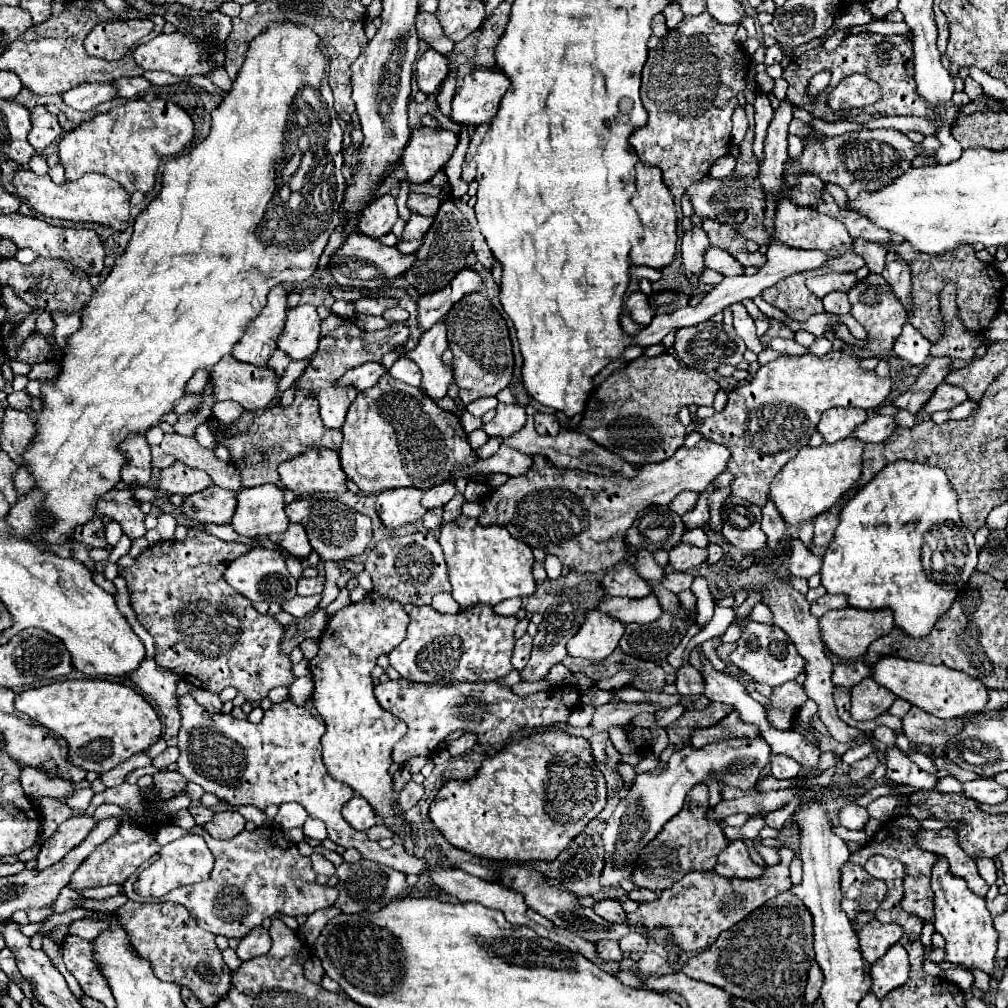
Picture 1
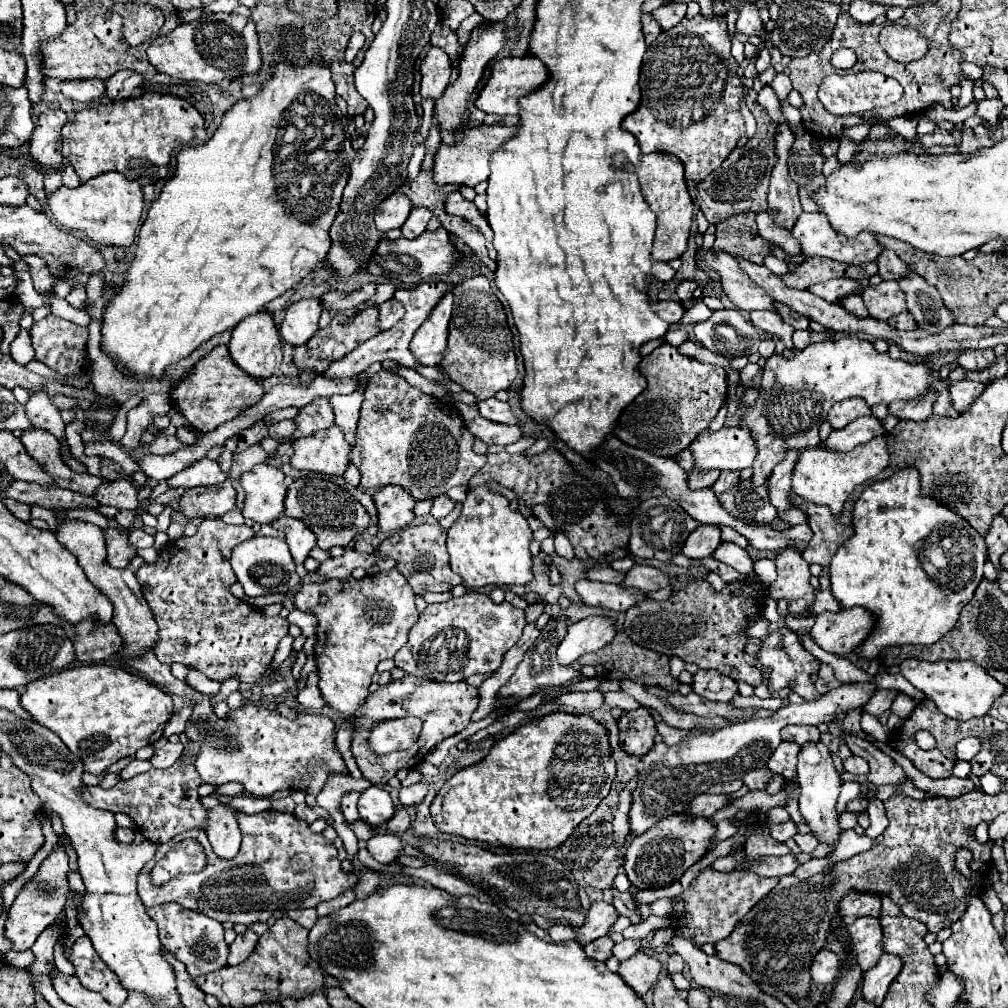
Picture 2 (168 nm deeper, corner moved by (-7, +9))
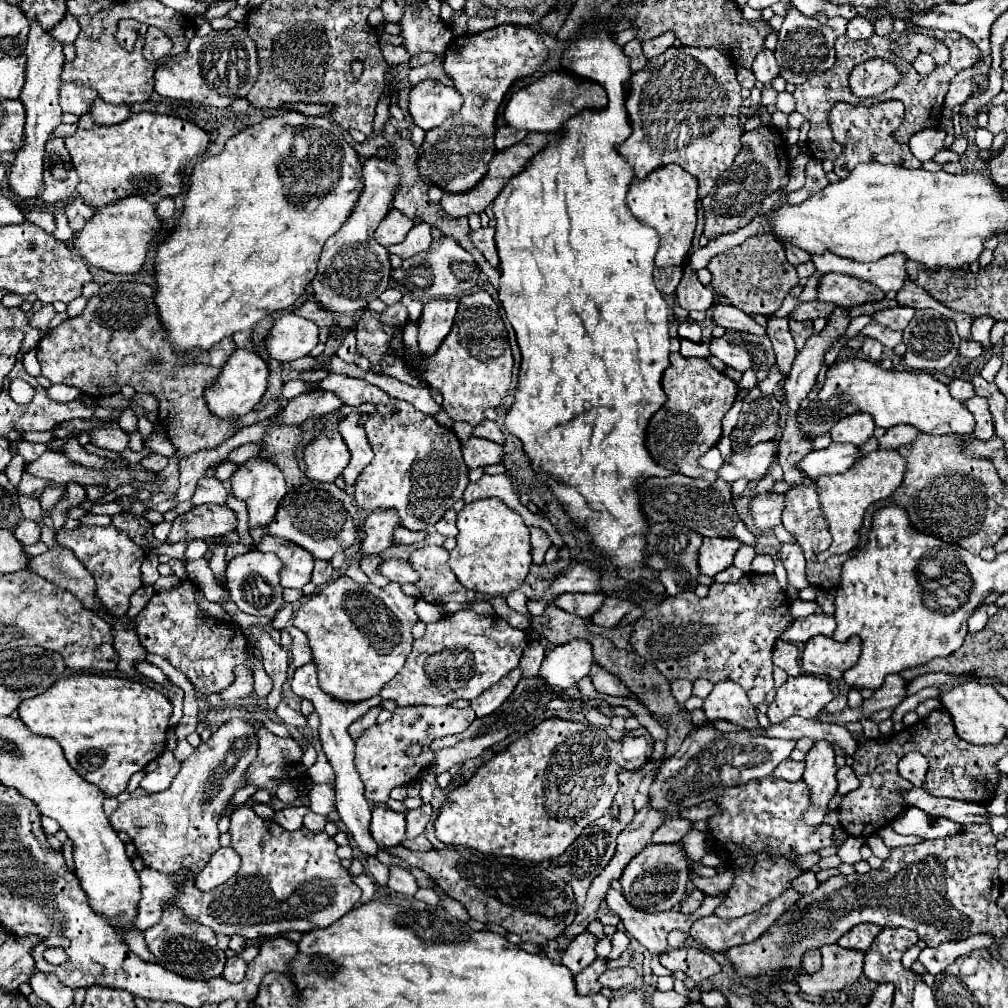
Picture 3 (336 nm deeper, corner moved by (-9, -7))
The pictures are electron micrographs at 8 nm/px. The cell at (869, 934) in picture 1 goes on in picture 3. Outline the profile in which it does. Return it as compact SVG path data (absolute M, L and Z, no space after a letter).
M839 944L823 946L823 966L815 974L799 972L797 984L801 992L809 996L821 996L823 992L847 990L861 978L865 954L859 950L847 950Z

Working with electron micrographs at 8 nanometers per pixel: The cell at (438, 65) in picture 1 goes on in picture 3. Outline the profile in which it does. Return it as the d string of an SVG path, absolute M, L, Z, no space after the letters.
M425 80L409 92L409 114L417 126L431 130L443 120L459 112L463 98L453 86L435 80Z

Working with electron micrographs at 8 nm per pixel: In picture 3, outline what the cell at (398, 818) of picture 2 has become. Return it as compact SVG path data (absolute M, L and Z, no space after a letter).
M425 834L417 836L415 840L403 840L401 844L403 844L405 848L409 848L409 850L419 850L419 852L429 852L429 850L433 850L433 844L427 840Z

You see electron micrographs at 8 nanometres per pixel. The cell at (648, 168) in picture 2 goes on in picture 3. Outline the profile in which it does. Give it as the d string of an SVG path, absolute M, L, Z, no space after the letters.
M669 164L657 168L645 180L633 180L627 192L627 206L631 214L657 230L659 250L655 254L655 266L681 266L691 248L695 224L697 224L697 180L683 168Z

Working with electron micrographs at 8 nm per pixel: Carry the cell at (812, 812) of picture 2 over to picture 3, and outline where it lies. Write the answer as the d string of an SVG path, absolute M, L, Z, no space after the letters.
M815 740L813 748L805 756L805 774L803 780L811 790L811 802L815 806L827 806L835 796L837 778L835 778L835 750L827 740Z

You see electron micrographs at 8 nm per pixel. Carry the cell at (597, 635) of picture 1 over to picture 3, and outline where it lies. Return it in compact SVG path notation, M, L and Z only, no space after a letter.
M571 640L567 644L551 648L545 654L539 676L549 688L561 692L575 686L583 676L587 676L591 662L591 644L587 640Z

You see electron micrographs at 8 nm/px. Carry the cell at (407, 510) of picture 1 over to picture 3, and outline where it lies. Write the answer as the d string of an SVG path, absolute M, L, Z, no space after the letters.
M395 510L373 512L365 518L363 534L365 538L359 544L361 554L379 554L393 546L393 530L399 526L399 516Z

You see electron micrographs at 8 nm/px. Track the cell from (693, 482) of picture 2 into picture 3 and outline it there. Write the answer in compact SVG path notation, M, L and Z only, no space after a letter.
M677 352L671 354L671 366L663 374L663 390L669 400L647 428L647 448L653 460L671 472L705 478L713 484L717 474L699 468L699 458L719 442L721 420L737 398L737 384L723 372L717 372L707 360L685 358Z

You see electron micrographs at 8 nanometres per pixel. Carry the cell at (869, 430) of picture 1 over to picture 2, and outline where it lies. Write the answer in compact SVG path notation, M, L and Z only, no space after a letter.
M861 416L857 420L853 420L851 424L847 424L841 430L833 430L829 434L829 438L823 442L823 446L827 446L829 450L837 450L837 452L849 452L855 446L875 438L875 436L883 436L885 428L883 422L875 416Z

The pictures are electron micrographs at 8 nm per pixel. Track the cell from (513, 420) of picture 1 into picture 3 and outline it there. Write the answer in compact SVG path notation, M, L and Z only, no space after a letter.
M483 420L481 424L477 424L471 432L471 436L475 438L485 438L485 440L491 440L491 442L497 442L497 444L503 444L505 438L503 438L503 432L499 430L499 426L491 420Z

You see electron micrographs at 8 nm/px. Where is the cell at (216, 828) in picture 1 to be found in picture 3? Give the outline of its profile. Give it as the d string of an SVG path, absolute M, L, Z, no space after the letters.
M219 848L211 856L207 866L197 874L195 888L203 890L203 892L211 892L219 884L223 884L225 880L235 876L239 866L241 866L241 858L233 848Z

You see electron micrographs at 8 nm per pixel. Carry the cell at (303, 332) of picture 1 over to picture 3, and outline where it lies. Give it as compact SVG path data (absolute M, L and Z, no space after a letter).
M285 314L275 320L269 334L263 338L263 346L271 358L281 364L307 356L317 346L319 328L311 320L295 314Z

